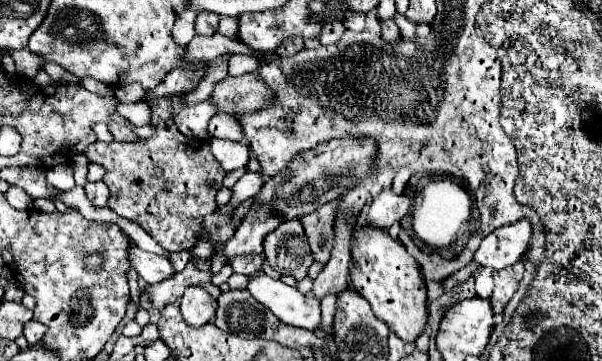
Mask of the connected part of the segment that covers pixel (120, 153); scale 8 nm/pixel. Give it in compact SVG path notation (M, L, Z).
M171 119L159 121L157 135L151 139L135 141L135 143L103 143L95 141L91 147L87 147L85 157L91 163L99 163L105 167L103 183L109 187L109 207L137 223L141 229L145 229L147 235L151 235L165 251L177 253L177 251L191 251L199 239L199 233L203 231L203 217L211 215L217 209L215 195L223 187L221 181L225 177L225 171L211 159L211 151L207 147L207 141L203 139L187 139Z

